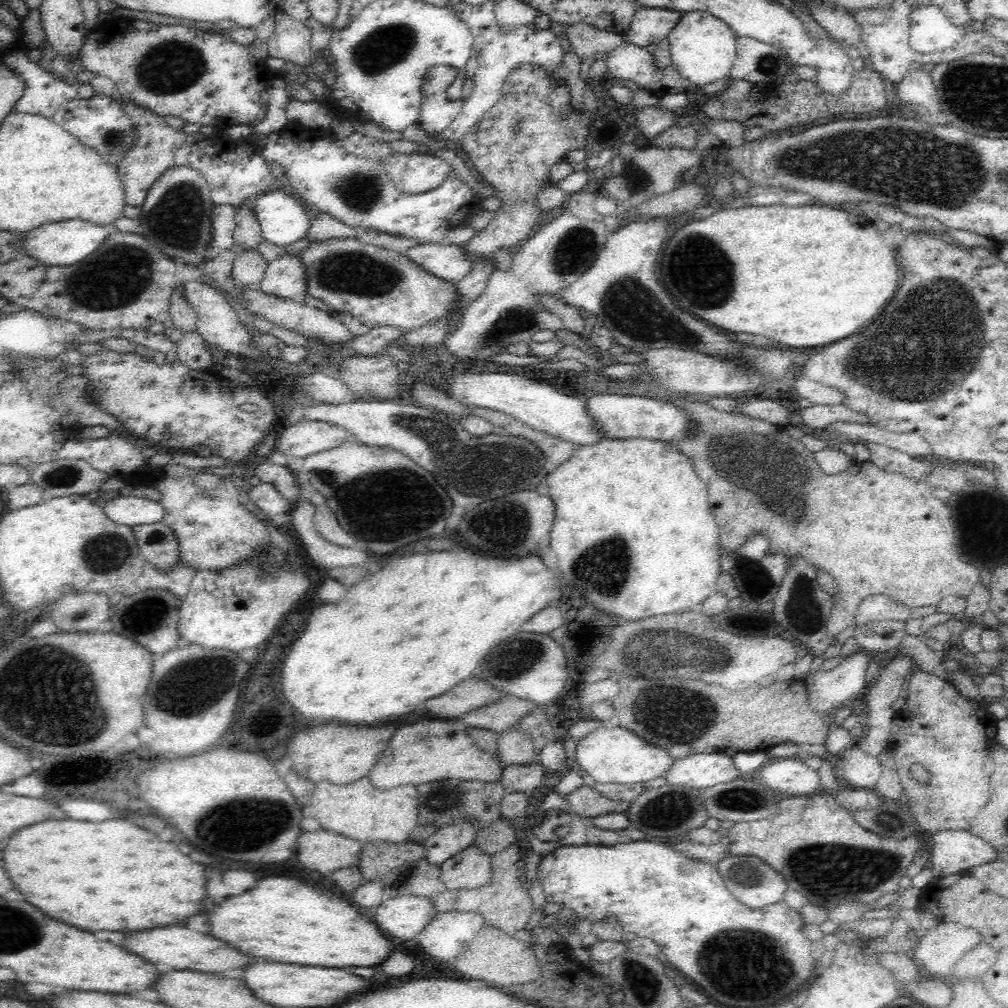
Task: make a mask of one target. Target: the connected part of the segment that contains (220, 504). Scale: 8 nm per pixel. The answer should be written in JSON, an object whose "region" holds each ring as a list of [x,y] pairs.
{"region":[[[192,474],[184,477],[160,475],[160,482],[162,484],[156,485],[155,488],[158,488],[162,494],[159,503],[165,510],[161,521],[167,524],[176,535],[180,551],[178,565],[188,564],[188,566],[196,566],[198,571],[215,570],[218,572],[252,556],[252,552],[258,550],[258,546],[270,544],[271,538],[268,534],[268,527],[266,527],[267,519],[256,517],[254,514],[250,515],[251,512],[238,500],[241,488],[234,486],[230,476],[224,476],[222,484],[216,488],[198,487],[192,480]]]}

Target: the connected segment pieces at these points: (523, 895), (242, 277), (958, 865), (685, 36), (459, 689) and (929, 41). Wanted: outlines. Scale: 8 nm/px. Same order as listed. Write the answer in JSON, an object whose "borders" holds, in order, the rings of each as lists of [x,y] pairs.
{"borders":[[[[510,844],[508,848],[492,855],[491,877],[488,884],[480,888],[466,888],[456,891],[456,912],[475,912],[484,917],[487,926],[499,928],[502,932],[514,936],[515,932],[524,929],[528,918],[534,912],[532,899],[527,891],[527,884],[520,880],[520,872],[516,862],[520,860],[518,845]]],[[[241,252],[233,262],[232,279],[236,284],[258,288],[263,280],[268,263],[259,252]]],[[[940,830],[932,836],[932,842],[929,865],[935,880],[994,859],[1006,858],[983,838],[964,830]]],[[[706,11],[684,13],[676,22],[676,26],[670,30],[667,39],[671,65],[680,73],[680,76],[691,82],[693,88],[700,89],[705,84],[710,84],[720,78],[729,78],[738,54],[737,36],[723,20]]],[[[468,678],[452,690],[444,692],[440,698],[430,698],[428,702],[424,702],[424,706],[440,719],[459,719],[470,710],[500,701],[500,696],[504,696],[504,692],[498,692],[484,680]]],[[[918,5],[911,12],[908,42],[916,52],[940,52],[960,42],[969,31],[967,24],[956,27],[936,6]]]]}

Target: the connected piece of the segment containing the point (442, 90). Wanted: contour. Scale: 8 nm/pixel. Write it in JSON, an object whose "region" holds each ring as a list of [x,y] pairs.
{"region":[[[440,64],[428,68],[424,76],[424,100],[416,125],[428,134],[443,131],[461,110],[460,102],[450,102],[446,97],[446,90],[456,74],[457,70],[452,66]]]}

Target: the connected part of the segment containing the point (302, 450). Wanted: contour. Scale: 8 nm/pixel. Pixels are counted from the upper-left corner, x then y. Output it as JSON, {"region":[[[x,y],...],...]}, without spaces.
{"region":[[[298,422],[280,432],[276,450],[288,456],[304,458],[304,456],[336,448],[346,443],[349,437],[351,435],[345,428],[334,423]]]}

